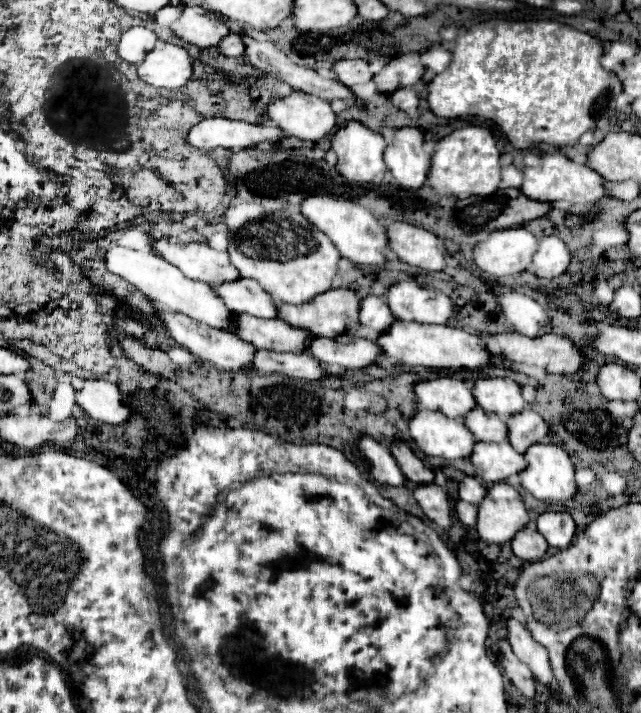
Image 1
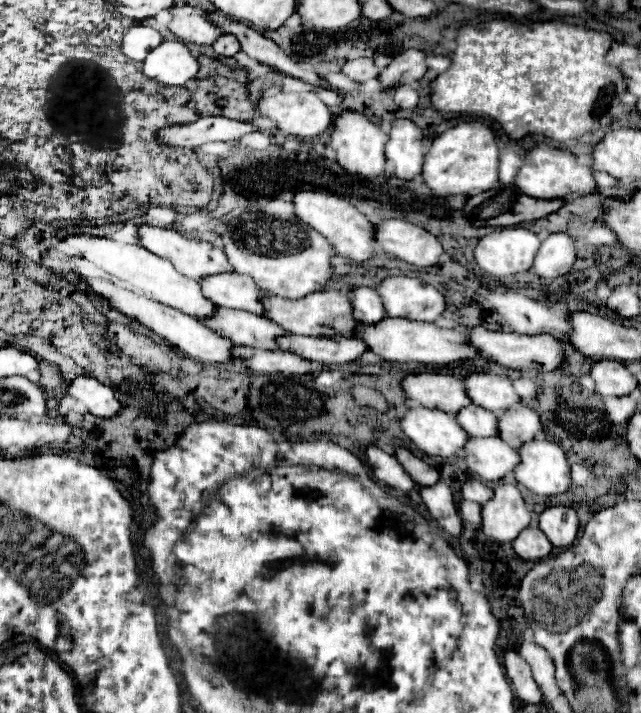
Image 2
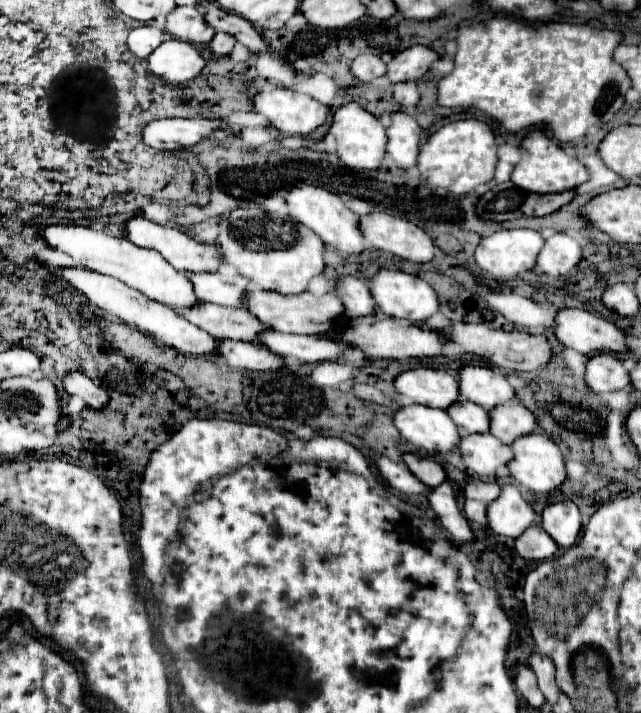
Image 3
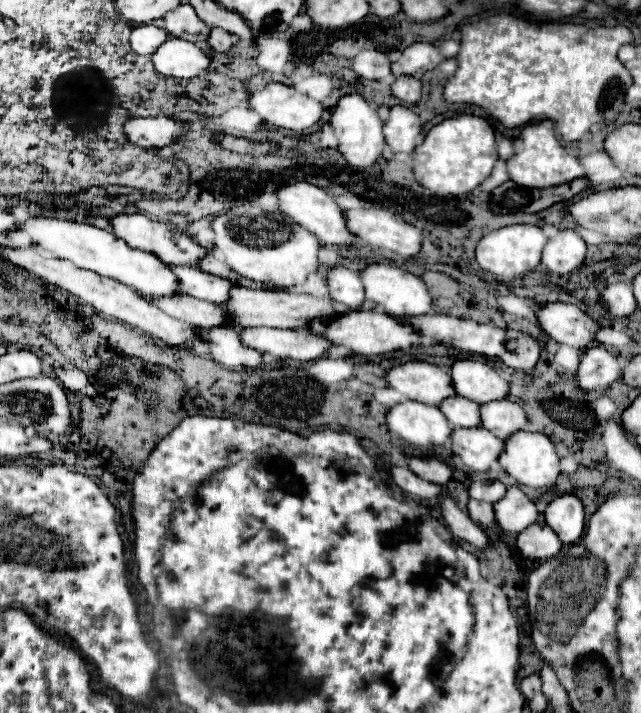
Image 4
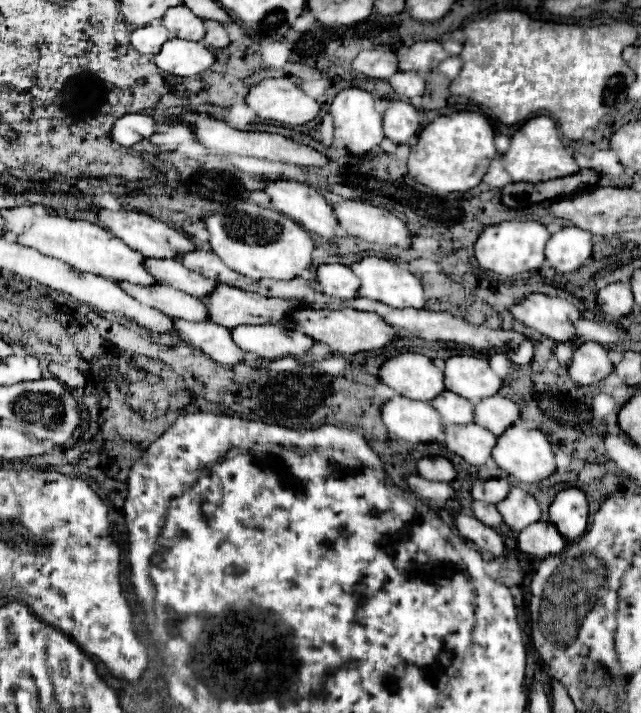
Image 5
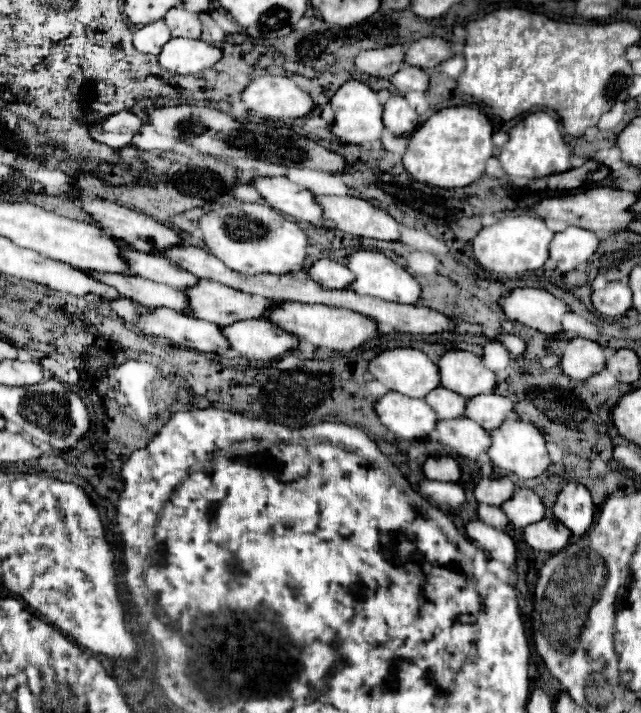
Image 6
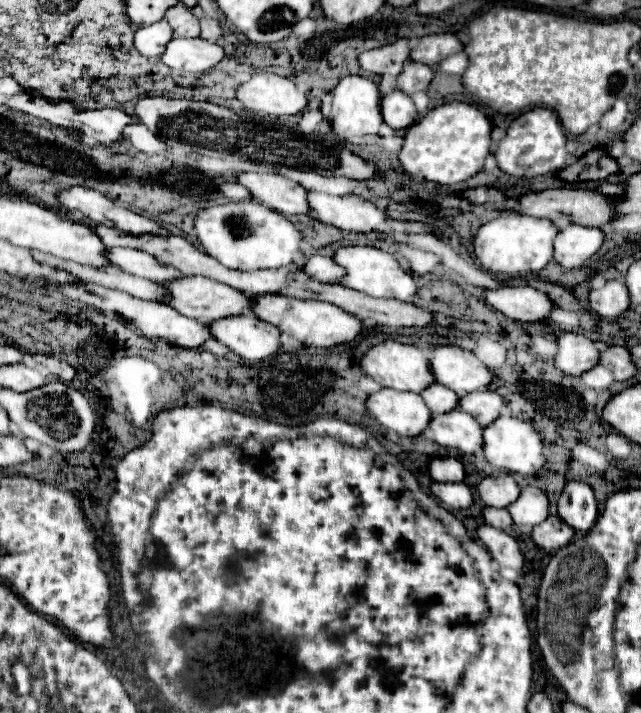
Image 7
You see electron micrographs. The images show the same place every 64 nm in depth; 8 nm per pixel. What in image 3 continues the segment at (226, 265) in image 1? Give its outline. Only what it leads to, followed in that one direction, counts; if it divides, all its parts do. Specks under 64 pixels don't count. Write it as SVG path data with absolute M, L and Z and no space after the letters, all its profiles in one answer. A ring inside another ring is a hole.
M134 216L128 222L124 222L124 238L130 240L132 244L140 246L140 248L154 248L178 272L184 272L184 270L188 270L188 272L214 272L220 266L220 260L216 258L216 248L214 246L200 244L200 242L192 240L190 236L174 230L174 228L168 228L168 226L162 226L162 224L154 224L152 220L146 220L142 216Z

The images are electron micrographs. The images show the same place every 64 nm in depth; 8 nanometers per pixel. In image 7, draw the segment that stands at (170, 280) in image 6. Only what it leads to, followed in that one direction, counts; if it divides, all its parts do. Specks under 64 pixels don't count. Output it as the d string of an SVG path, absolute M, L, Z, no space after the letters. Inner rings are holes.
M108 248L106 256L114 266L122 268L124 272L152 280L152 282L182 278L180 272L172 272L172 268L164 268L162 264L156 262L154 256L148 256L148 254L134 250L134 248Z

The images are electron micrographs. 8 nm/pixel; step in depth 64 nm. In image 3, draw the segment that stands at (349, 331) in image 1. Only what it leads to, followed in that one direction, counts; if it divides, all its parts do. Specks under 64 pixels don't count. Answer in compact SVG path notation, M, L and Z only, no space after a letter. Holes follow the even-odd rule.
M256 290L256 292L246 292L244 296L244 308L254 314L260 322L272 326L278 332L292 332L292 334L330 334L336 332L346 318L344 306L340 304L340 298L332 292L324 296L312 296L310 292L302 294L278 294L278 292L268 292L268 290Z

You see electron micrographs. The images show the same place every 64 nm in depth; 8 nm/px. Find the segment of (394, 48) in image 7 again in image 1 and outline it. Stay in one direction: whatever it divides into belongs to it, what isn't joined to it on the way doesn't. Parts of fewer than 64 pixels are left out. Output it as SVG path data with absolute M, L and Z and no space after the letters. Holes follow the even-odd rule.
M340 60L334 64L334 72L348 86L362 84L374 78L374 74L370 72L370 64L366 60Z

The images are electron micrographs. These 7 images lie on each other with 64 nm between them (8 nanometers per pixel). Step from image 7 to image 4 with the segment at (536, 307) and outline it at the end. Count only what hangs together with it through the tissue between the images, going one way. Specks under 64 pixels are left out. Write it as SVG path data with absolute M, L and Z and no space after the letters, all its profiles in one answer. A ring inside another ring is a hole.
M552 302L546 304L544 308L538 308L536 316L540 328L560 344L568 344L584 350L588 344L594 342L592 330L598 328L598 322L588 318L574 304Z

